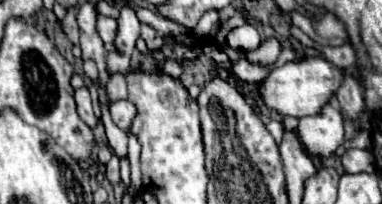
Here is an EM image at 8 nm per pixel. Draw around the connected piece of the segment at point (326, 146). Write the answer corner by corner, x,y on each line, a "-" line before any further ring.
330,103
322,107
322,113
302,117
298,125
298,137
312,155
332,155
344,141
342,115

